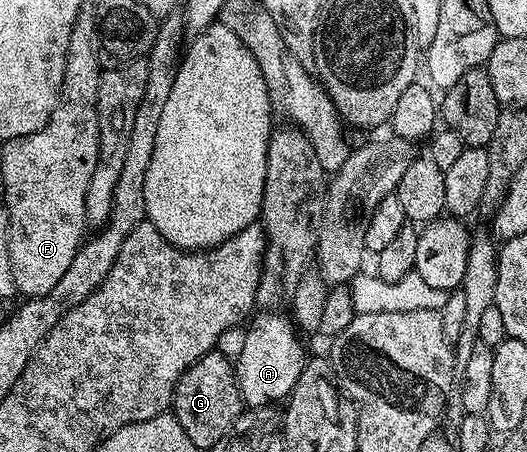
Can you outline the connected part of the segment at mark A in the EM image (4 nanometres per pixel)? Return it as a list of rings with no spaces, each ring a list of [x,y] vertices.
[[[267,310],[259,314],[263,316],[256,315],[250,321],[251,329],[242,333],[245,347],[241,349],[239,359],[234,361],[239,394],[243,397],[244,405],[252,409],[274,405],[274,400],[286,401],[305,363],[303,348],[299,345],[301,336],[296,325],[286,315],[283,317],[279,314],[278,311]]]

